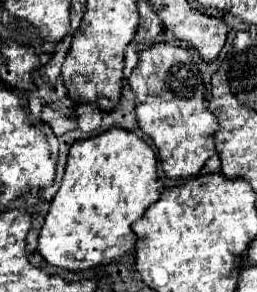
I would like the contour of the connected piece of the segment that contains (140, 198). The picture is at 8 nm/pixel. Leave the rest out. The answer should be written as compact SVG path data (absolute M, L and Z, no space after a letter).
M114 126L98 136L76 140L62 186L42 224L38 252L48 264L68 270L86 270L134 252L132 224L160 198L156 170L154 150L130 130Z

